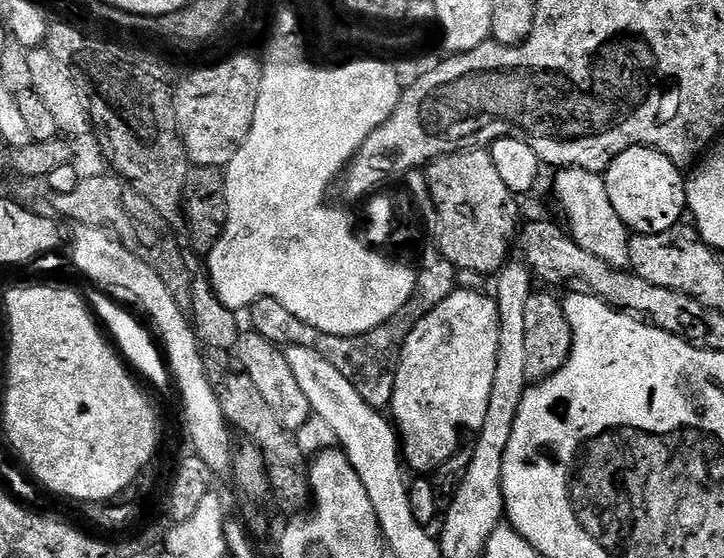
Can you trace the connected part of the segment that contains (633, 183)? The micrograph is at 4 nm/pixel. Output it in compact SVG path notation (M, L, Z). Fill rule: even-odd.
M631 148L614 162L610 162L607 172L603 173L606 194L610 194L610 202L618 218L628 227L632 234L662 234L662 230L670 230L674 225L685 219L688 207L688 189L686 187L685 173L670 158L666 158L653 148Z

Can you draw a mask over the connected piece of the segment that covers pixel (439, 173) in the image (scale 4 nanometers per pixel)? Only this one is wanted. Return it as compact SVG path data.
M468 148L465 152L440 156L427 165L426 173L439 220L439 255L446 257L457 270L478 272L485 278L499 273L500 269L509 263L508 251L517 243L522 219L520 220L520 208L516 205L517 193L509 190L506 182L502 182L502 177L494 166L491 151Z

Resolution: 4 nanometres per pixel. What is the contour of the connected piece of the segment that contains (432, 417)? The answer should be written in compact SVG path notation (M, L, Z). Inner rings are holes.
M460 288L451 292L445 300L438 302L430 314L423 316L410 330L410 334L404 339L404 347L400 350L400 365L396 368L396 381L394 382L394 394L390 405L390 416L394 421L394 427L398 433L398 439L402 449L402 460L409 469L416 472L431 474L435 472L442 462L446 462L458 449L460 444L460 431L463 428L479 430L482 422L486 422L486 406L490 406L490 386L494 386L494 366L498 366L498 306L487 291L471 292L469 288Z

